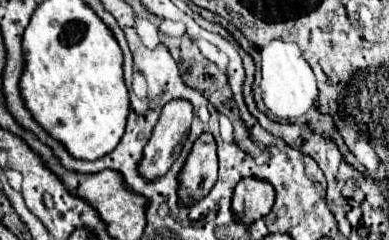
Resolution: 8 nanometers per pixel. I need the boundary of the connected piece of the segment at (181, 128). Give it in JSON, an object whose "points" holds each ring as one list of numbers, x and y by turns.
{"points":[[172,99,162,107,160,119,146,145,140,171,146,179,164,175,182,151,182,143,188,139,194,107,188,99]]}

